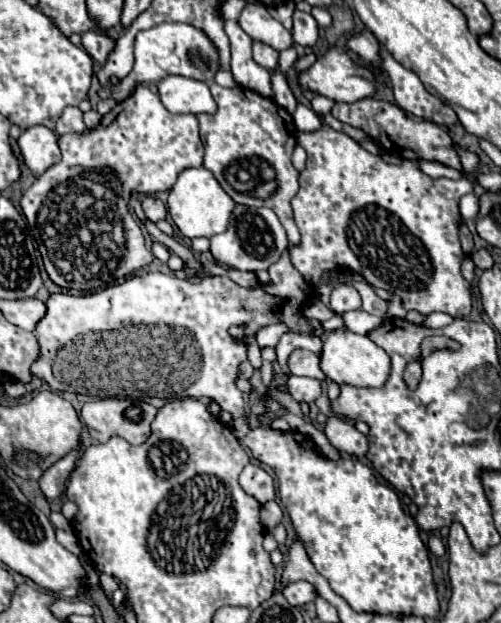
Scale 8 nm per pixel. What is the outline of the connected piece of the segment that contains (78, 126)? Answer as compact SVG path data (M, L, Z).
M69 106L67 110L63 110L63 116L57 122L55 132L61 134L83 134L87 130L85 122L83 122L83 112L79 108Z

